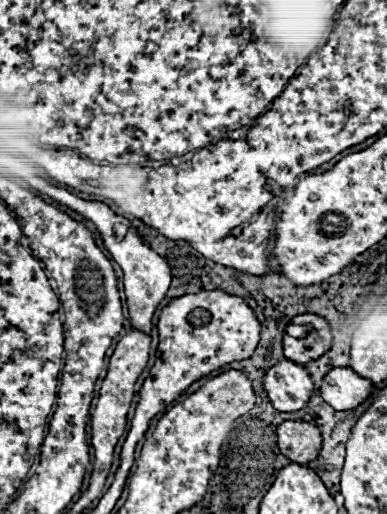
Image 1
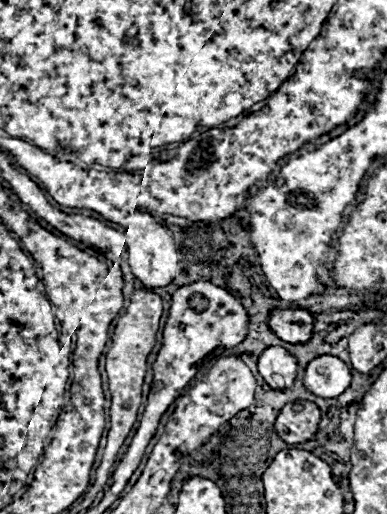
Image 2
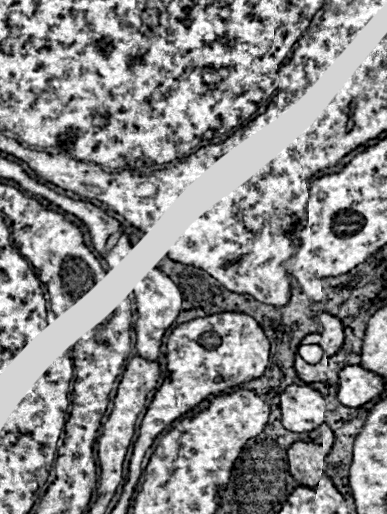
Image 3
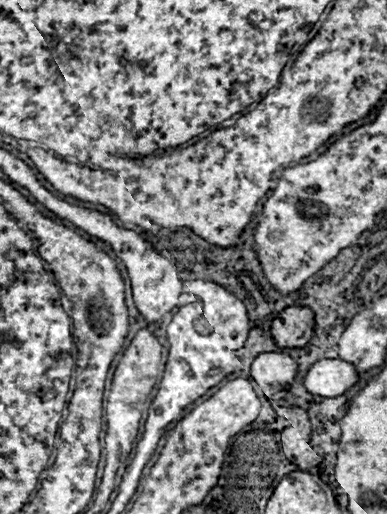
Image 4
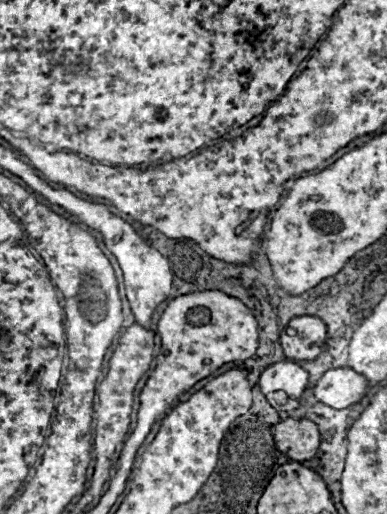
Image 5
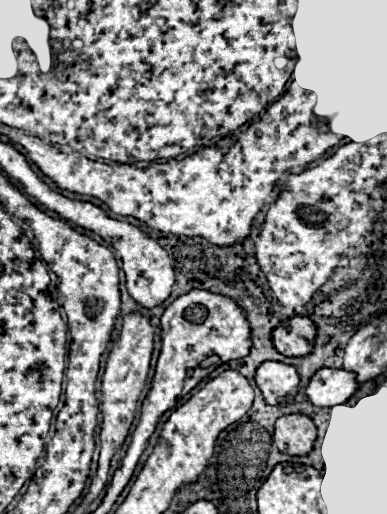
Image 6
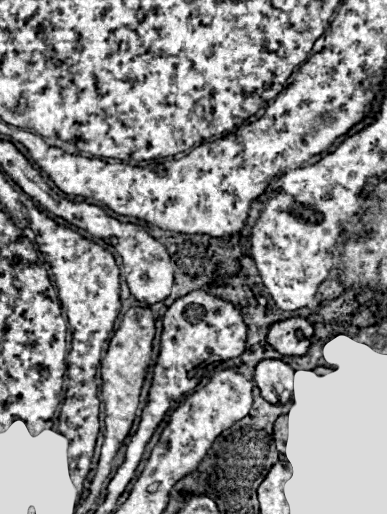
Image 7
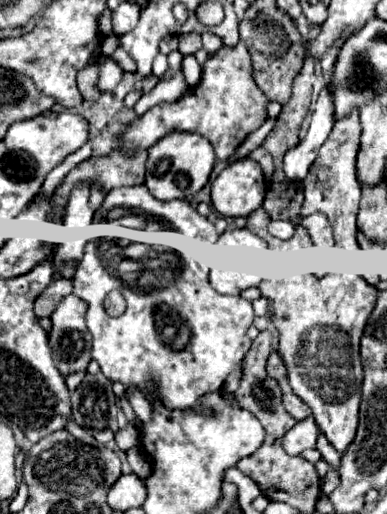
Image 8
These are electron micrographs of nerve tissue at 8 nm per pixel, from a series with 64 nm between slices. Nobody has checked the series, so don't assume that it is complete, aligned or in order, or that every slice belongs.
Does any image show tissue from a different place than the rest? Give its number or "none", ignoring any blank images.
8

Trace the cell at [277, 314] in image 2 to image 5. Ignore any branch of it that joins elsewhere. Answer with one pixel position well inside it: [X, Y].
[311, 339]

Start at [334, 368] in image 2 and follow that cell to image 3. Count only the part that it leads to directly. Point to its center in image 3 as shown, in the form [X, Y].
[358, 387]

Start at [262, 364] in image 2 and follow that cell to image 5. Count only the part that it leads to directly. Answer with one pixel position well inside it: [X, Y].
[285, 383]

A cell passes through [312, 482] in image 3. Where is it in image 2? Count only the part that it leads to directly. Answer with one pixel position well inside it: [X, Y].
[298, 420]

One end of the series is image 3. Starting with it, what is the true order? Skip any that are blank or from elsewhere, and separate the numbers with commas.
3, 1, 5, 4, 6, 7, 2

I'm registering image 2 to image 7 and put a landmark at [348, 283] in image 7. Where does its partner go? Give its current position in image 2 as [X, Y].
[353, 272]

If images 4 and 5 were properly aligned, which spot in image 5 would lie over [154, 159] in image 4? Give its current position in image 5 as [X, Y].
[161, 169]

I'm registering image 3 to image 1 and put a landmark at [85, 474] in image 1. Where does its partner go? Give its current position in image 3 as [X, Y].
[94, 493]

